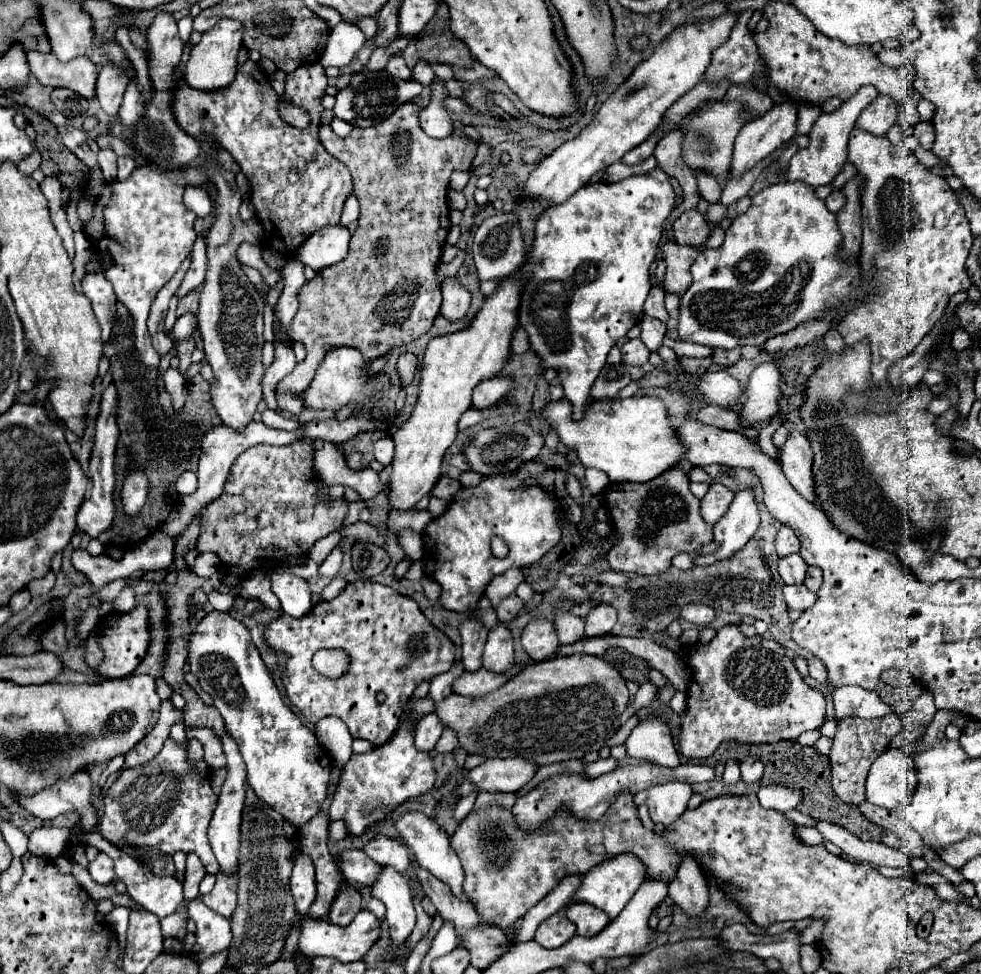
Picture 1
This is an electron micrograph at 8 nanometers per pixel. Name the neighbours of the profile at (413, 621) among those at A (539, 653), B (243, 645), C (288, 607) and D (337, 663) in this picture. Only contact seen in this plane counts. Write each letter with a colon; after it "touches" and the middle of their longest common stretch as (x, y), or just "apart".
A: apart
B: touches (296, 712)
C: touches (295, 616)
D: touches (326, 675)

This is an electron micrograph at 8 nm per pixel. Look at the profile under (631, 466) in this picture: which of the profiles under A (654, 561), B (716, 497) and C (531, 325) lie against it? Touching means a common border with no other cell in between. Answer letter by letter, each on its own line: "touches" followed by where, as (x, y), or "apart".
A: touches (649, 480)
B: apart
C: touches (571, 410)

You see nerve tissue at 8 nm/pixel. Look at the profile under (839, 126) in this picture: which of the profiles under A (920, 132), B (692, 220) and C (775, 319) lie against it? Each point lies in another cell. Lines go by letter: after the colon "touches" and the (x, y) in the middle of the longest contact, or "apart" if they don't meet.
A: apart
B: apart
C: touches (801, 181)

